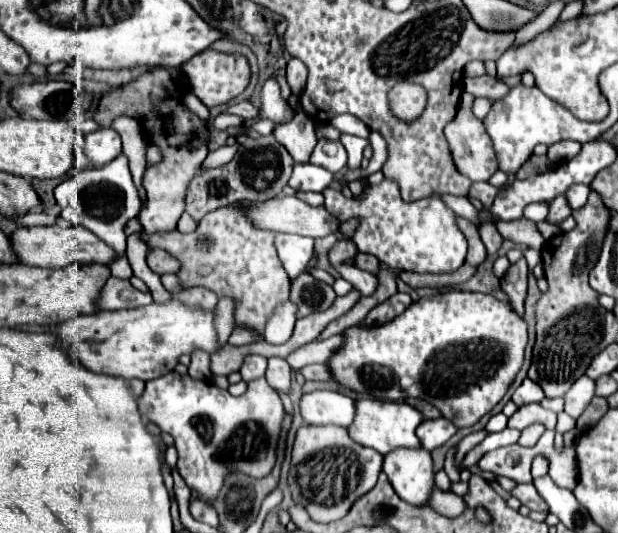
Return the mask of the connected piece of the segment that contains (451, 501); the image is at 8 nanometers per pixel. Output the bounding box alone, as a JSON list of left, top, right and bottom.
[432,489,466,517]

